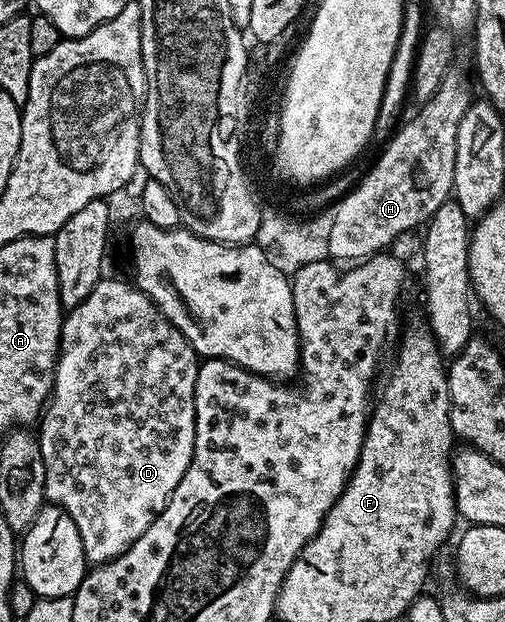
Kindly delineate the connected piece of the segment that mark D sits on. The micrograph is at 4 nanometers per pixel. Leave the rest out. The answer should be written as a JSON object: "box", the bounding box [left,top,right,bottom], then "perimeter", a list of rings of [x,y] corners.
{"box":[37,277,201,565],"perimeter":[[[104,277],[99,284],[81,301],[81,305],[70,308],[66,312],[63,321],[63,332],[59,338],[59,358],[55,361],[55,380],[51,386],[51,394],[41,412],[38,420],[37,438],[41,449],[41,461],[45,461],[45,493],[44,500],[56,507],[63,507],[69,517],[73,517],[73,525],[77,525],[77,533],[81,533],[81,549],[85,549],[85,557],[88,564],[98,565],[113,561],[165,509],[169,497],[173,497],[173,489],[185,477],[185,469],[189,469],[193,457],[193,445],[195,444],[195,390],[197,389],[197,373],[201,359],[196,355],[193,345],[177,327],[165,318],[163,313],[156,309],[155,303],[134,282],[123,279],[110,279]]]}

